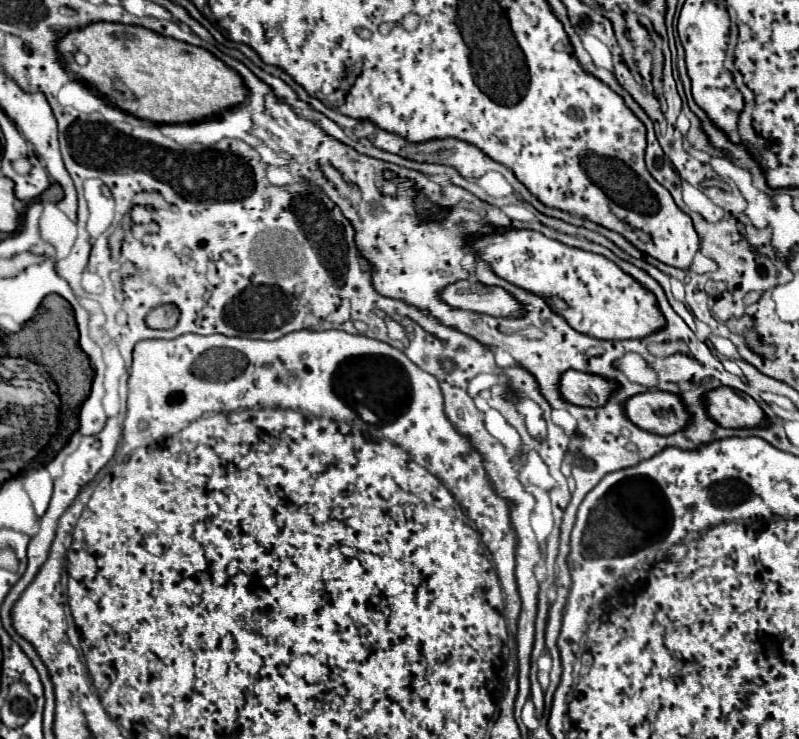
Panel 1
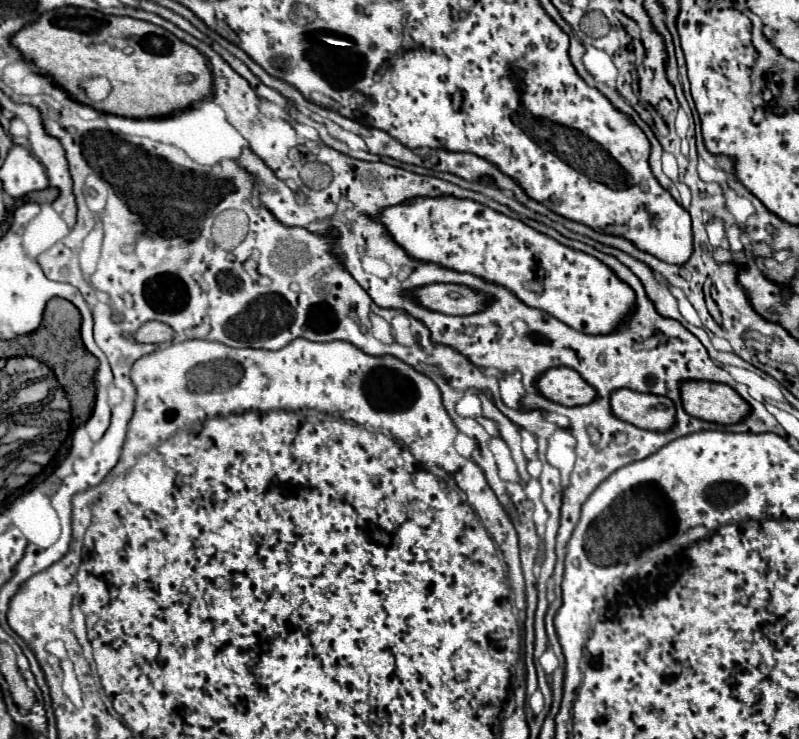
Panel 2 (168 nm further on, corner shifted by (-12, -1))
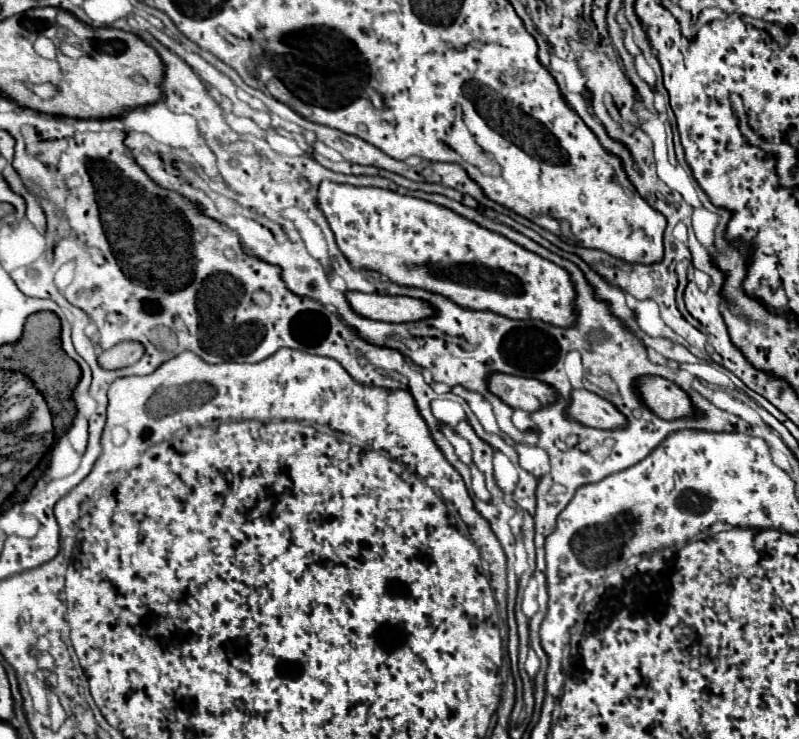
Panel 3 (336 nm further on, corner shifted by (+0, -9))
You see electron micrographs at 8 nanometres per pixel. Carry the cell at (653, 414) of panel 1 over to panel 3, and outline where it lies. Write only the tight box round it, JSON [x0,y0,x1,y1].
[568,389,628,429]

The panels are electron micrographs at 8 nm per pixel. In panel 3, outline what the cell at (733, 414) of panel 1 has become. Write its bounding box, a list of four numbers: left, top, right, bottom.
[640,377,696,419]

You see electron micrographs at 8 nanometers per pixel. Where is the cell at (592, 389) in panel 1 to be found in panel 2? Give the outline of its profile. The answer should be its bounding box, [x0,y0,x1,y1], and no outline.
[536,367,596,405]

